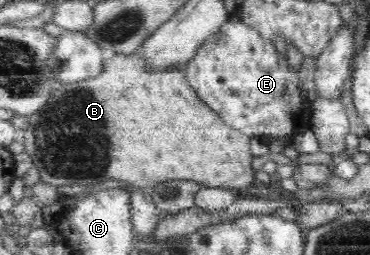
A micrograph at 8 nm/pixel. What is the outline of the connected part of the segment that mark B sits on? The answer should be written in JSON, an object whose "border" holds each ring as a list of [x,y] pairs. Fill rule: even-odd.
{"border":[[[115,53],[104,60],[104,68],[98,76],[63,84],[56,96],[62,96],[62,104],[46,102],[42,110],[37,110],[38,114],[29,116],[23,142],[39,173],[39,180],[49,185],[87,186],[87,190],[91,190],[100,182],[120,180],[138,188],[152,189],[170,178],[170,181],[196,181],[201,187],[244,189],[254,182],[256,172],[252,169],[251,137],[229,127],[217,112],[198,98],[180,67],[148,70],[140,53]]]}

